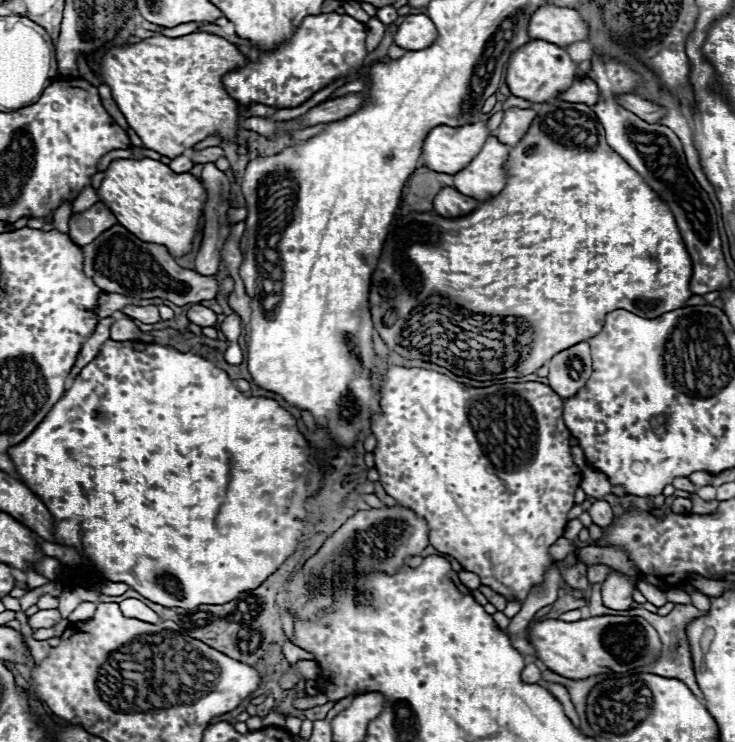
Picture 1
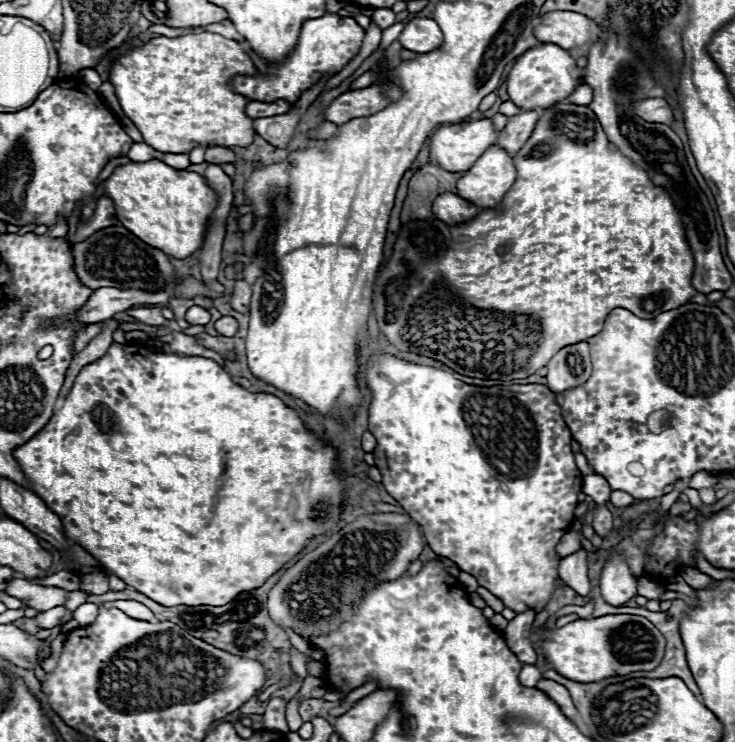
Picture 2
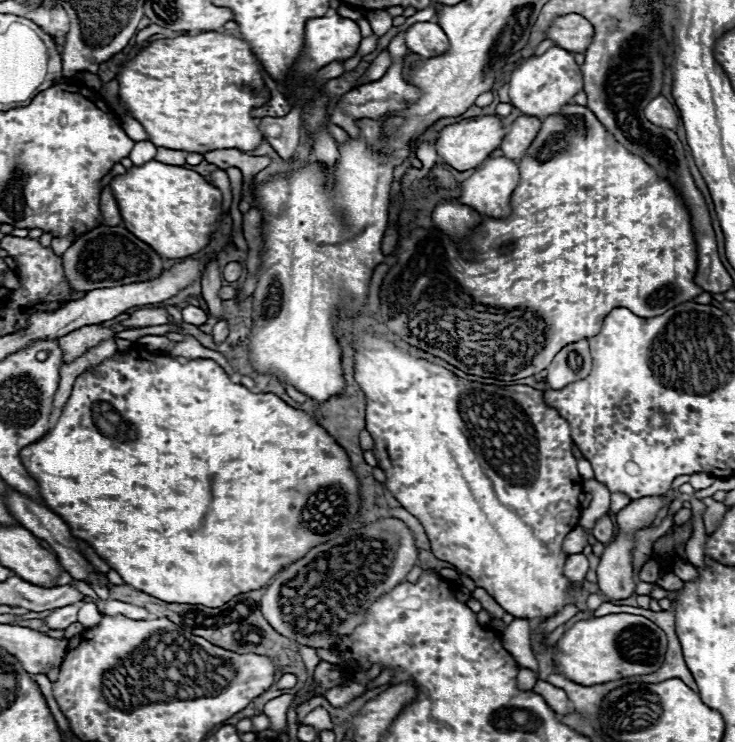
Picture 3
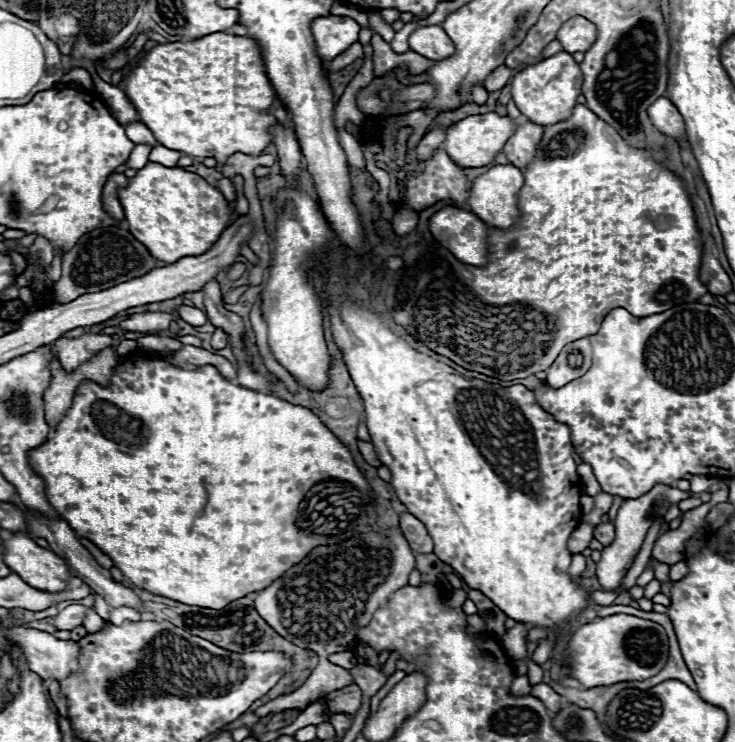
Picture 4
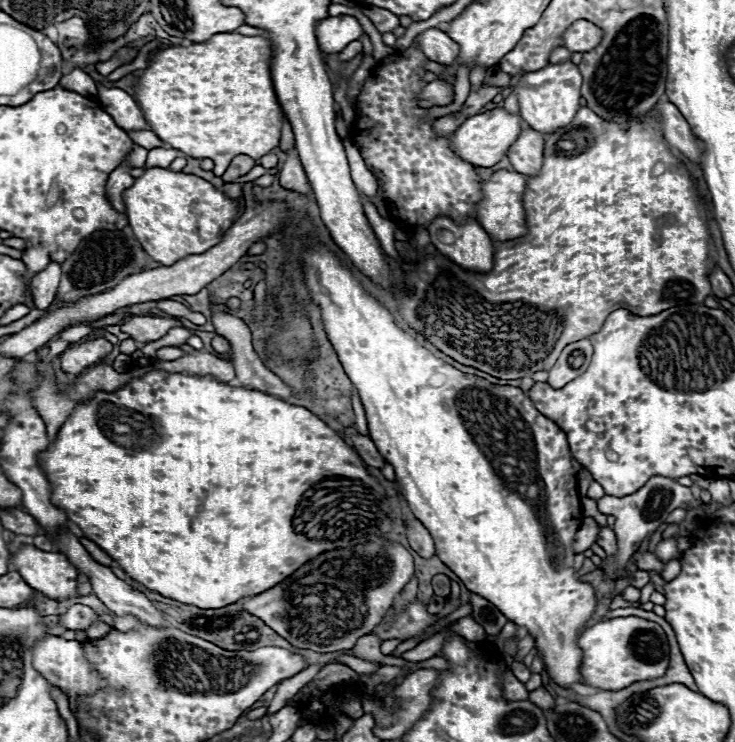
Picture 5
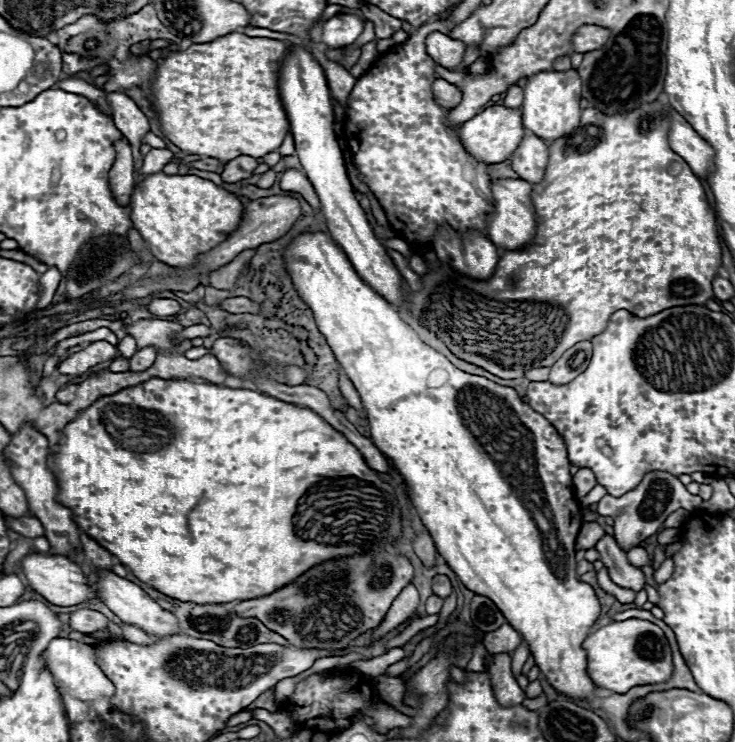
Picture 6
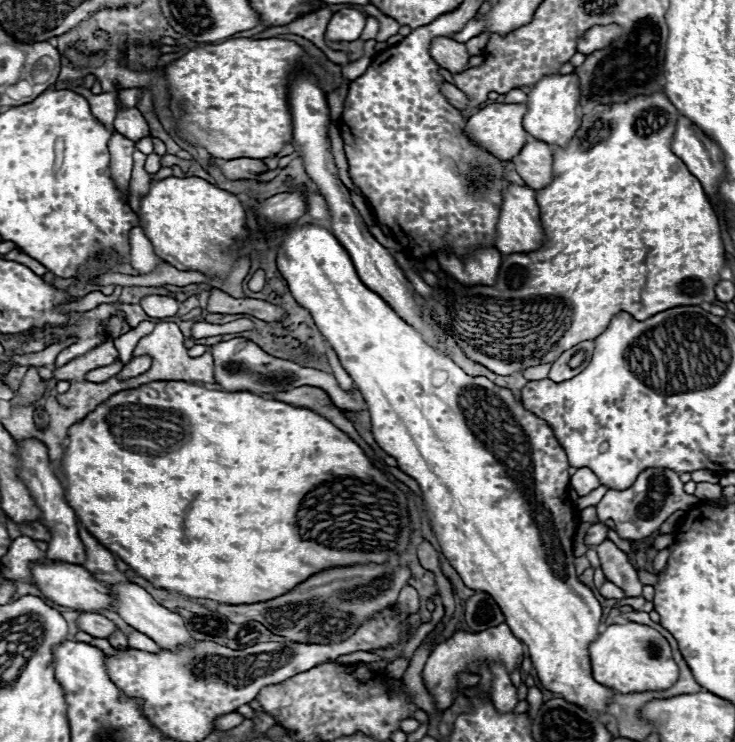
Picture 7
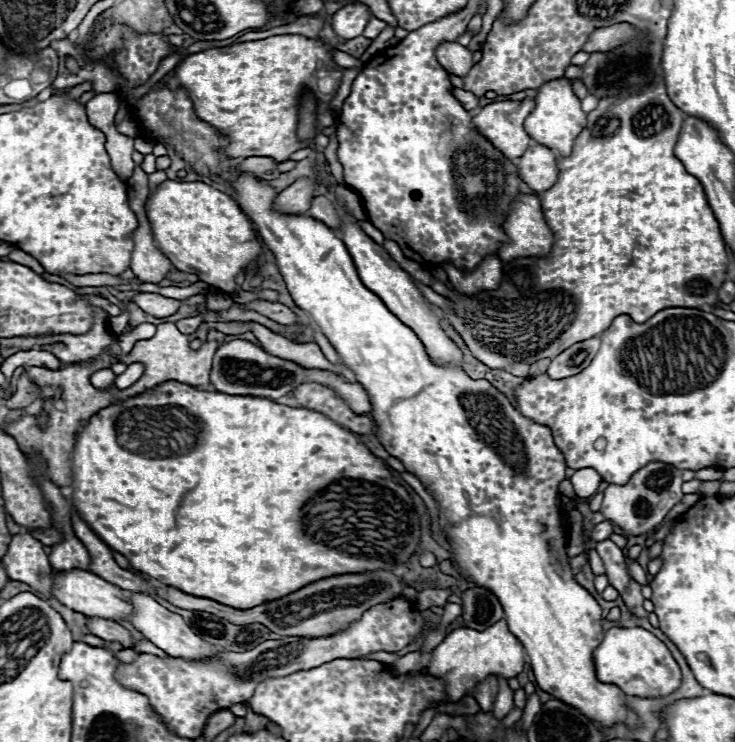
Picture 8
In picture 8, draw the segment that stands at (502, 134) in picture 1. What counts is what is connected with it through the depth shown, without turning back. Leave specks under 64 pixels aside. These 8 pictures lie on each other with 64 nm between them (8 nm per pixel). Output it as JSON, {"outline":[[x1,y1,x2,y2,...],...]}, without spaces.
{"outline":[[530,144,530,148,514,162,518,164,524,182,534,192,546,192,546,188,552,188,558,182,556,156,546,146]]}

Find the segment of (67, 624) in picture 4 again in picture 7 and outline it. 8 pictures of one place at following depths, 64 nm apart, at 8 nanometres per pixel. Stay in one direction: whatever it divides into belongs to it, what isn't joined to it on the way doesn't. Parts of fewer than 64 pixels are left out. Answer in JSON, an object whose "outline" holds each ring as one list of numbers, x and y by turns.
{"outline":[[82,612,78,618,78,626,82,628,82,632,88,632,94,638,110,638,114,632,118,632,118,626,112,620,92,612]]}

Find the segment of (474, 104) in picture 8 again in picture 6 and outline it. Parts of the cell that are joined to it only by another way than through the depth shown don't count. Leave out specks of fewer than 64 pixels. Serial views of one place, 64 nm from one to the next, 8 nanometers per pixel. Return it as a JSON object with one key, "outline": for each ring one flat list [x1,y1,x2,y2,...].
{"outline":[[438,78,436,82,434,82,434,96,436,96,436,100,442,104,442,106,446,106,446,108,456,108,460,102,462,102,462,94,460,94,460,90,454,86,454,84,450,84,450,82,446,82,446,80,442,80,442,78]]}

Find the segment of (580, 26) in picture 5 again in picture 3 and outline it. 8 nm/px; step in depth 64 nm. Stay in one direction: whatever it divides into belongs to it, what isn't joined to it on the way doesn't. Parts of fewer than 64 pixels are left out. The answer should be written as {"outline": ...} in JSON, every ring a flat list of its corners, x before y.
{"outline":[[566,14,552,22,548,38,568,52,584,52,594,38,594,28,584,16]]}

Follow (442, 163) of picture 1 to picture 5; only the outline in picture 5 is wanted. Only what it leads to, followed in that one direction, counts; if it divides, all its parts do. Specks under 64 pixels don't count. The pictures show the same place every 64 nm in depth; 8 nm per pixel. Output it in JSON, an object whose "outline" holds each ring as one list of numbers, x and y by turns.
{"outline":[[494,108,494,110,486,110,484,114,476,114,470,116,452,136,452,148,470,164,474,166,494,166,498,164,504,156,506,156,506,148,510,148,510,144,514,144,514,140,518,140,518,132,522,132,520,126,520,116,516,114,508,114,504,108]]}

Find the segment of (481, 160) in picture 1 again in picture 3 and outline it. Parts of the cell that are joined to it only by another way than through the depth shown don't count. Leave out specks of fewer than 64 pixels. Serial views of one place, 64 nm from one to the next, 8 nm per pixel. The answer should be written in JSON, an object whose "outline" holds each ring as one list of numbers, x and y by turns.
{"outline":[[490,156,486,158,476,172,464,180,460,184,460,202,462,204,470,204,470,208,474,208,478,214,488,216,488,218,496,218,496,220,504,220,510,216,512,208,510,208,510,196,514,192,514,188,520,184,520,172,518,172,518,164,508,160,508,158,496,158]]}

